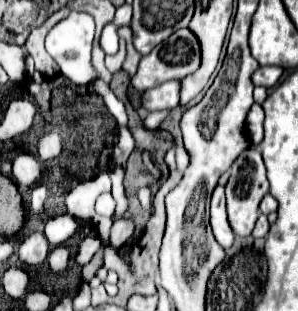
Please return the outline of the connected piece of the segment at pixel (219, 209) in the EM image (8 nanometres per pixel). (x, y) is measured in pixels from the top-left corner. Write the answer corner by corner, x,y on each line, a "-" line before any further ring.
217,186
211,196
211,228
217,238
217,242
223,248
231,248
235,242
235,232
231,230
231,224
227,222
227,212
225,212
225,192
223,186

